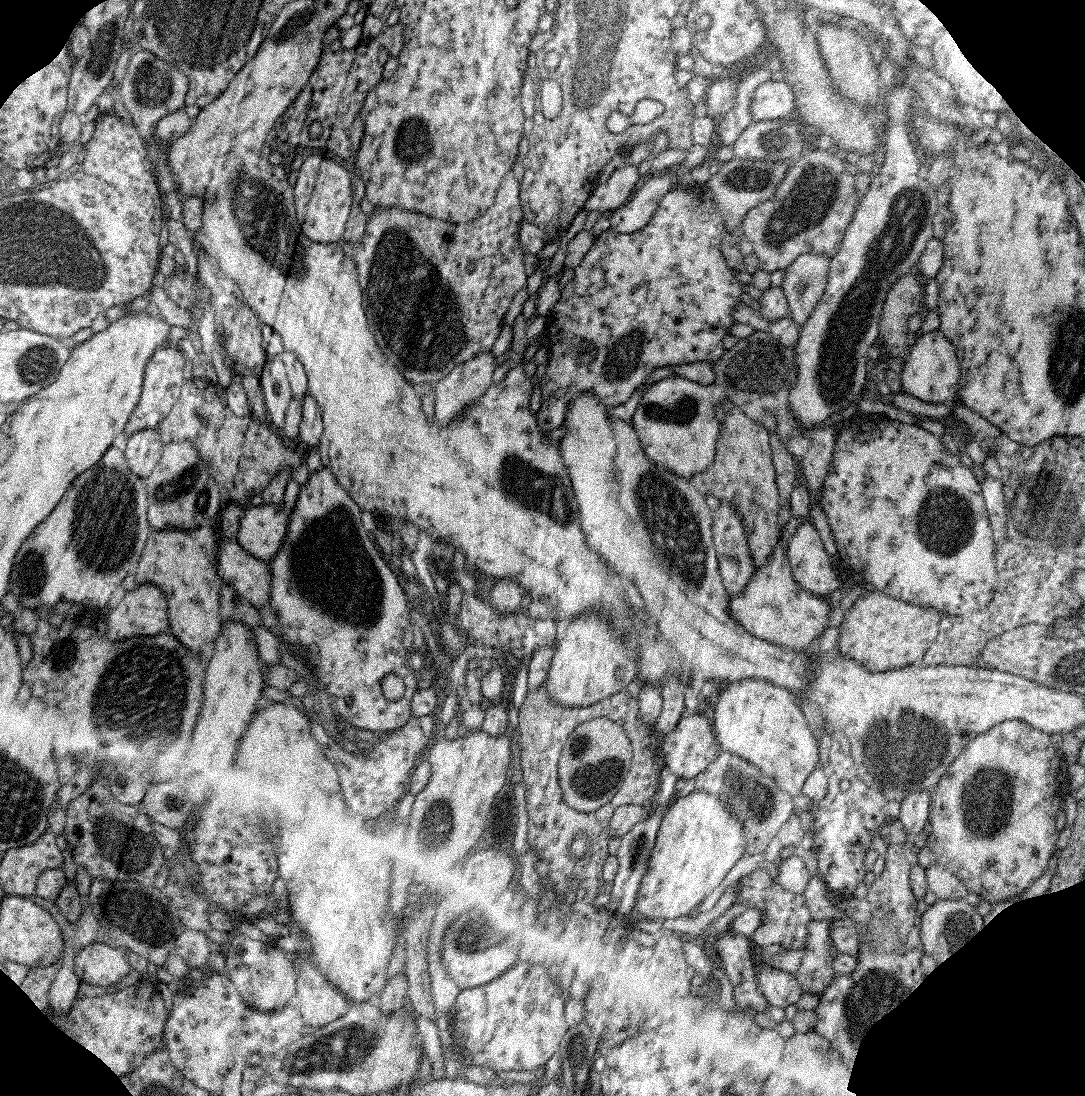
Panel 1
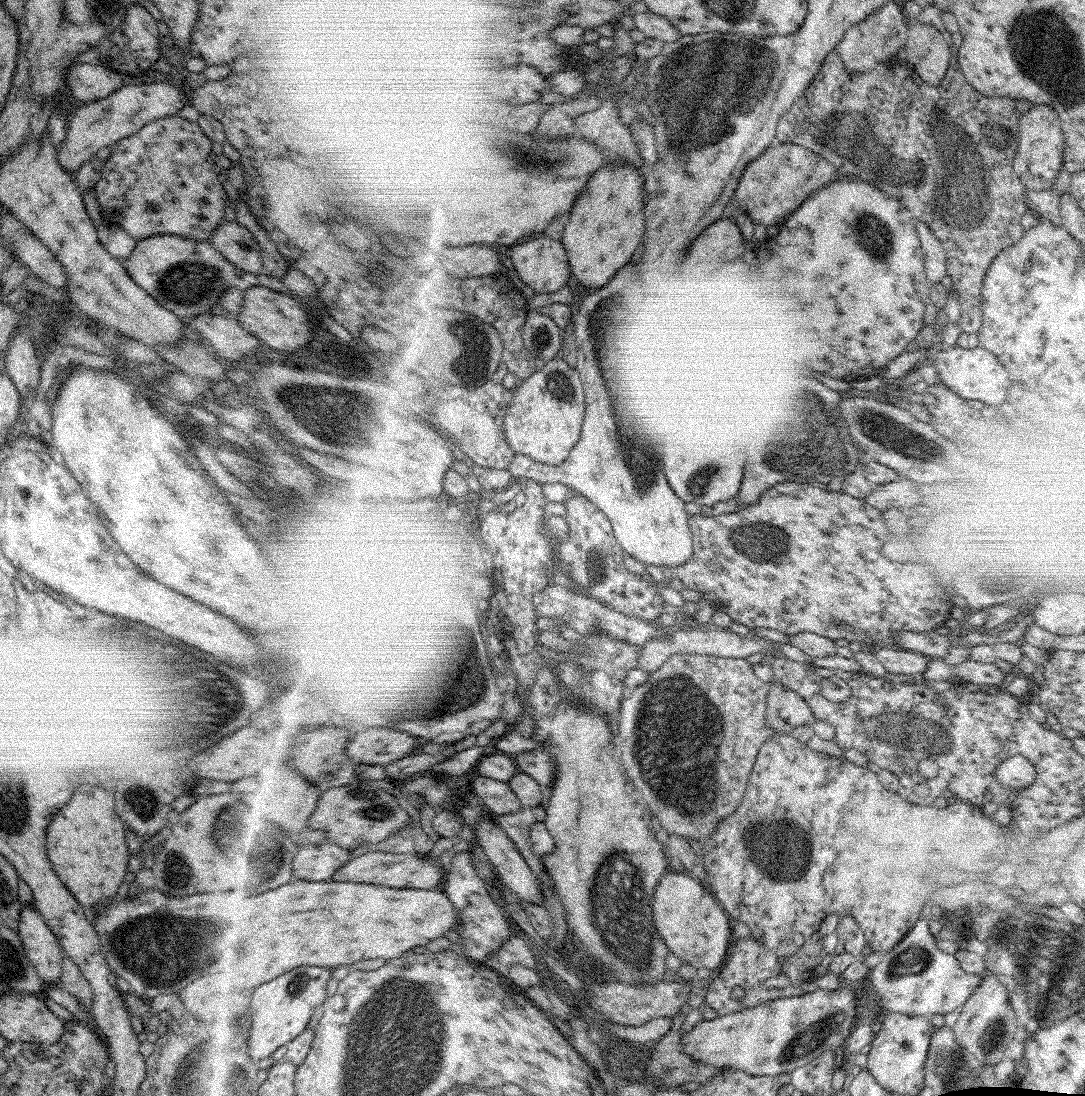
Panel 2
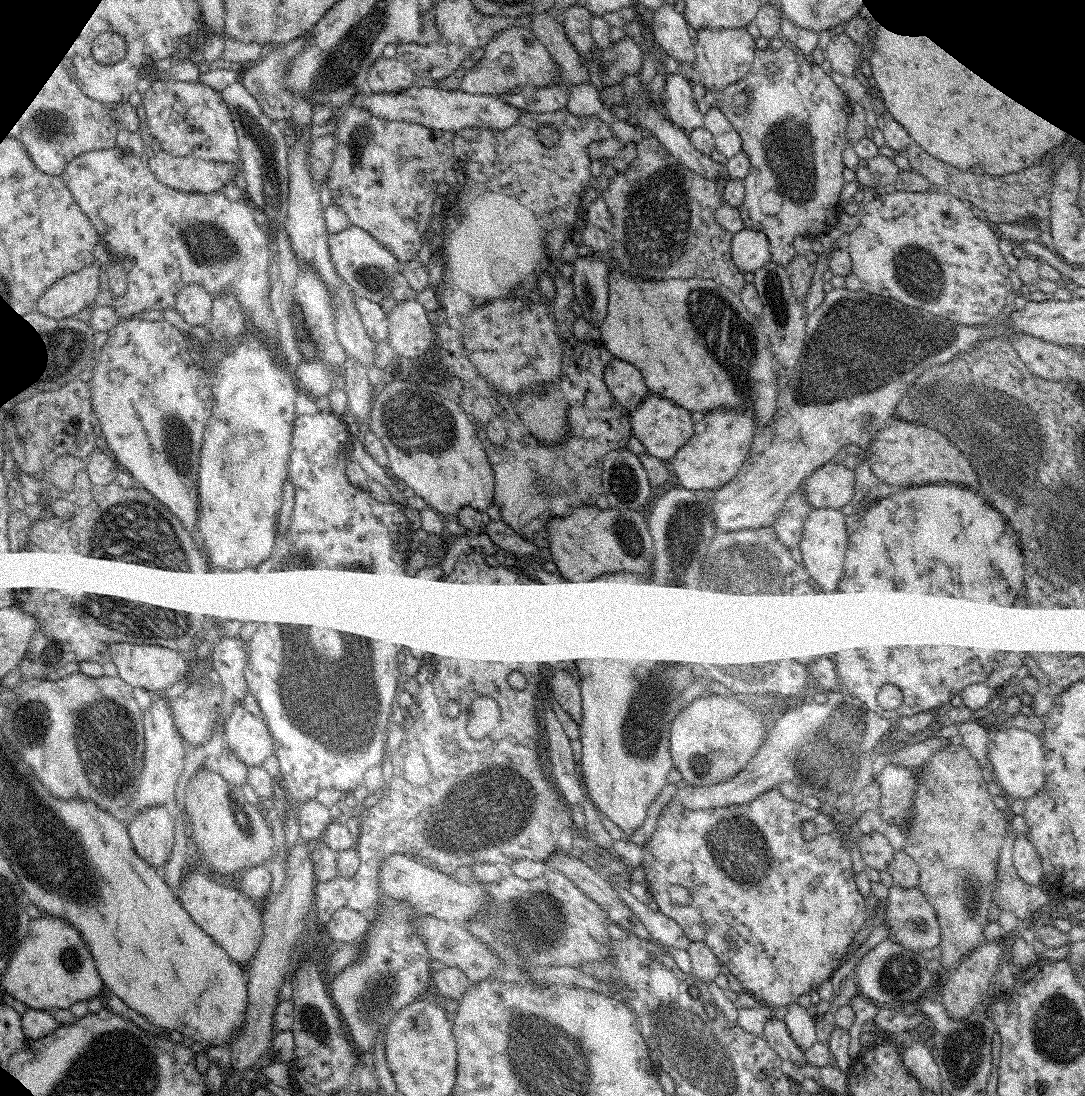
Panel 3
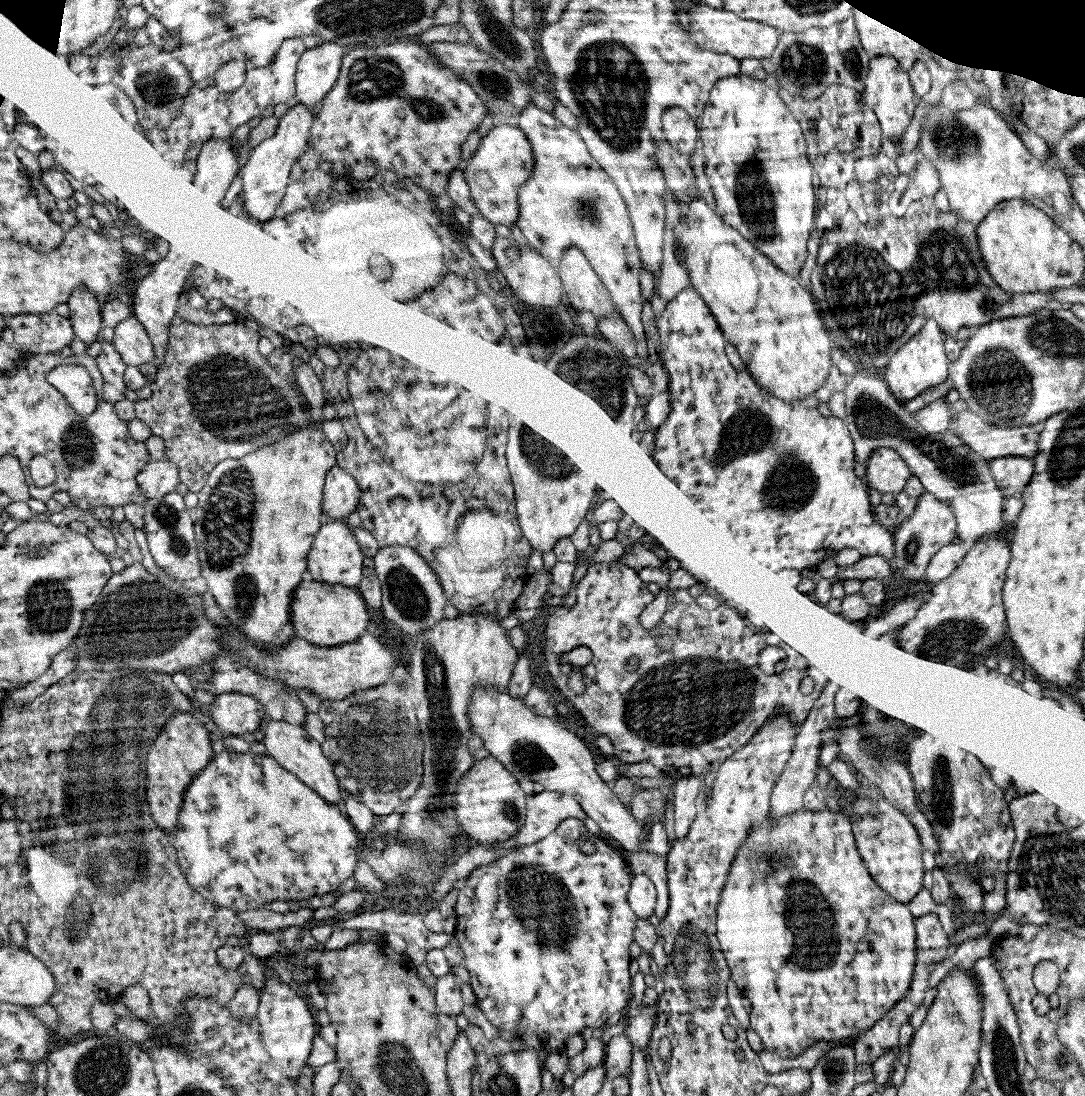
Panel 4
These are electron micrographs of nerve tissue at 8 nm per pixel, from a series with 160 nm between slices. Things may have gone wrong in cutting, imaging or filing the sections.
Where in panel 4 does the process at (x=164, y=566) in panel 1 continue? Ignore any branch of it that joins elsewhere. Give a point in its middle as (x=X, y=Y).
(x=989, y=442)

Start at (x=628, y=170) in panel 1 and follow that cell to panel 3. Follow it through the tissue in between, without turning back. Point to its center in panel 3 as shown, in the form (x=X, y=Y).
(x=776, y=1031)

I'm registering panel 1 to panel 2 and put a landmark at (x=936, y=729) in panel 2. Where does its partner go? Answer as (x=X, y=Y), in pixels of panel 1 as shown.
(x=596, y=101)

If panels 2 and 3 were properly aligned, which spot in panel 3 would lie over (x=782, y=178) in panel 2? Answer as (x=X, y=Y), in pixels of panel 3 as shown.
(x=902, y=450)

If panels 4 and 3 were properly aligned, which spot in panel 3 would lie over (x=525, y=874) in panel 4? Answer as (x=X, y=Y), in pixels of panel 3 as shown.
(x=743, y=830)

